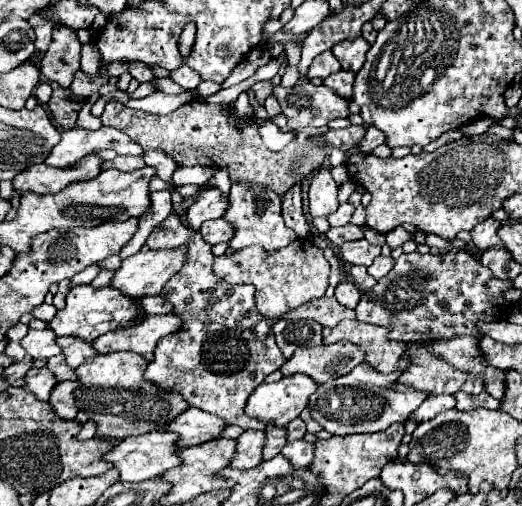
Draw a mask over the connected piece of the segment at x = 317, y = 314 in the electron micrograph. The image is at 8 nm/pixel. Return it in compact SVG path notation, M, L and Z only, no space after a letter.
M320 297L320 299L312 299L308 303L304 303L302 307L289 311L282 319L294 321L298 319L314 319L314 321L320 321L322 327L332 329L342 319L354 319L354 311L340 305L336 301L336 297Z

